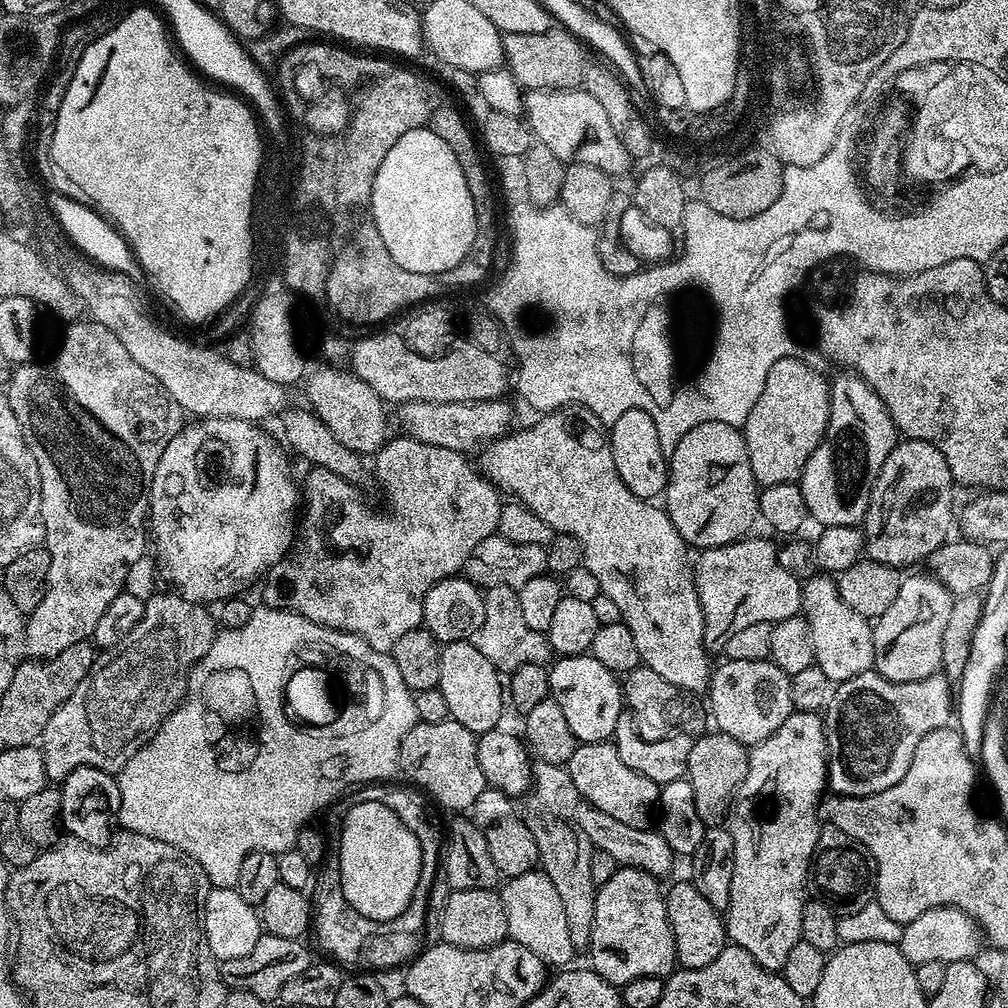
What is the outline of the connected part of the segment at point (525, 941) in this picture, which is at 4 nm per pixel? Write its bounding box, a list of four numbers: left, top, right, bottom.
[499,870,574,966]

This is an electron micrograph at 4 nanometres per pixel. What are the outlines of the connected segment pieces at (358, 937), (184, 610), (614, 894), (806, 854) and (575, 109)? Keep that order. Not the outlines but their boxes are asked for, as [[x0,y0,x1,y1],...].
[[310,782,442,974],[42,591,218,782],[590,866,677,986],[726,710,827,973],[522,87,630,178]]

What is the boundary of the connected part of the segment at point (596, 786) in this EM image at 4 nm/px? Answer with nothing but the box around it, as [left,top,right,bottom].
[566,743,661,828]

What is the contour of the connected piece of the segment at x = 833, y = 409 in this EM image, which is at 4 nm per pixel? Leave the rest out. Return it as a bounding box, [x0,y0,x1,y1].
[799,374,898,528]

